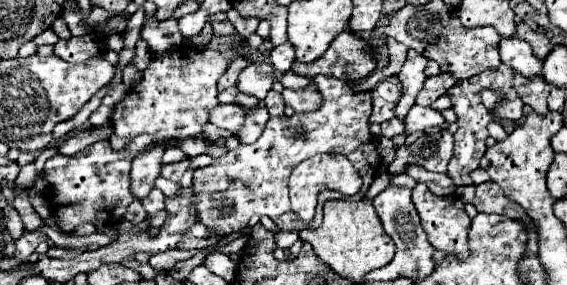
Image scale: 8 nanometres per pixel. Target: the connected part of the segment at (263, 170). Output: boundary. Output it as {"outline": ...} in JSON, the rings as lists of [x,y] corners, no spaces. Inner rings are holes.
{"outline":[[[318,75],[310,79],[322,93],[320,109],[312,113],[294,113],[292,117],[270,117],[260,139],[252,145],[240,145],[234,151],[214,159],[212,165],[194,171],[194,191],[198,221],[202,225],[214,227],[220,235],[230,235],[248,225],[252,217],[268,215],[280,231],[302,231],[316,229],[322,223],[322,215],[316,215],[310,225],[294,217],[288,199],[288,177],[292,169],[304,159],[316,153],[340,153],[350,159],[364,181],[364,191],[372,185],[380,159],[376,151],[376,141],[372,147],[372,133],[368,131],[368,117],[372,113],[370,91],[352,91],[350,85],[336,77]],[[300,127],[304,133],[296,137],[284,137],[284,129]]]}

